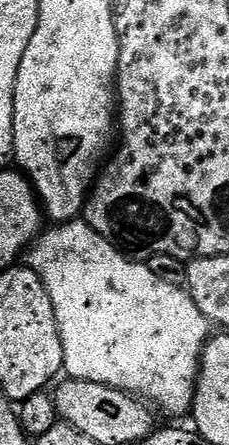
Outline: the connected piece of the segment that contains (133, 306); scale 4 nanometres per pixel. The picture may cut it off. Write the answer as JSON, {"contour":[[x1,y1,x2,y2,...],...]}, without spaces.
{"contour":[[86,220,62,223,57,229,58,241,39,240,29,250,28,265,42,280,52,299,64,347,62,363,65,372,73,379,122,389,174,417,182,417,185,413,187,416,194,404,194,387,198,383,202,349,212,336,211,321,203,315,200,307,196,307,183,286,164,283,164,279,152,275,149,264,127,257]]}

